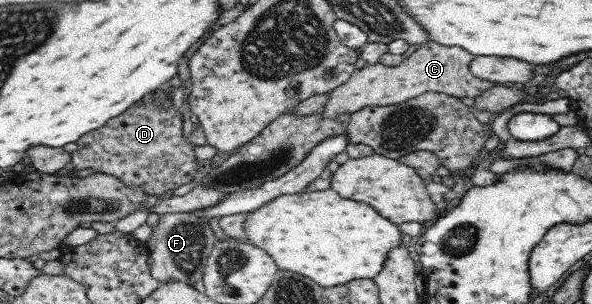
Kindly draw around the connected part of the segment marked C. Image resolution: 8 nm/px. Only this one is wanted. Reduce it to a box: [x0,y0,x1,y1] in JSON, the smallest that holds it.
[320,41,496,119]

